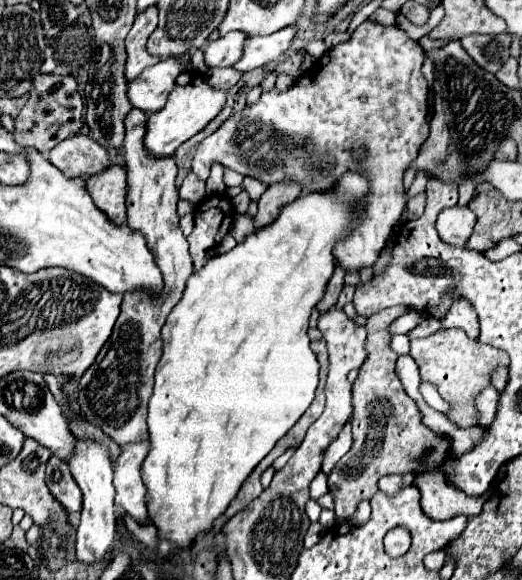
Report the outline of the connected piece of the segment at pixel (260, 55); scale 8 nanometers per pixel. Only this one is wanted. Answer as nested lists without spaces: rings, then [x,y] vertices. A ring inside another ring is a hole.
[[[288,25],[288,27],[284,27],[272,35],[250,37],[248,45],[244,49],[244,57],[234,67],[238,71],[246,73],[246,71],[252,71],[256,67],[262,67],[262,65],[278,59],[292,45],[296,35],[298,35],[298,27]]]

